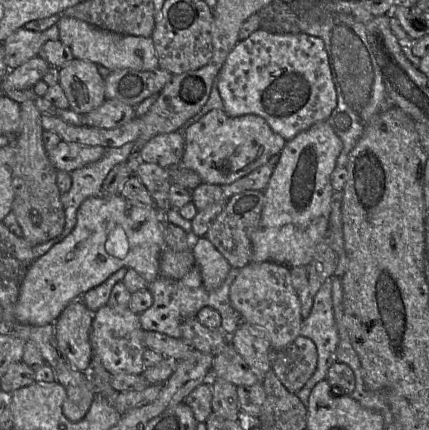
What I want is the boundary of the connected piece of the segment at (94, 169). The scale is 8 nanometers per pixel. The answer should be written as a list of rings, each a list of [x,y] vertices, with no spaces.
[[[133,142],[118,148],[106,148],[100,160],[70,172],[71,188],[60,197],[66,217],[64,229],[60,236],[33,247],[36,258],[44,255],[72,231],[76,224],[77,211],[82,202],[90,197],[102,197],[102,185],[109,172],[115,165],[126,162],[132,153]]]

